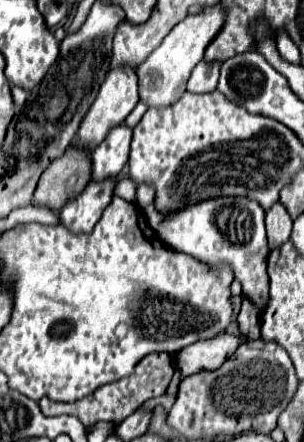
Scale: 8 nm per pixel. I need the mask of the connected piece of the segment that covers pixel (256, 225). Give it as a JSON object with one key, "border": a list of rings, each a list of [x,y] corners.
{"border":[[[246,197],[210,199],[166,217],[162,217],[154,209],[154,205],[148,205],[144,209],[144,215],[148,219],[148,225],[158,233],[158,237],[166,245],[174,247],[176,251],[188,253],[204,263],[210,263],[214,267],[222,265],[230,267],[234,279],[240,281],[242,285],[242,295],[246,295],[258,307],[258,311],[266,307],[266,291],[270,289],[270,281],[266,279],[266,259],[268,259],[268,241],[264,227],[266,211],[256,201]]]}

